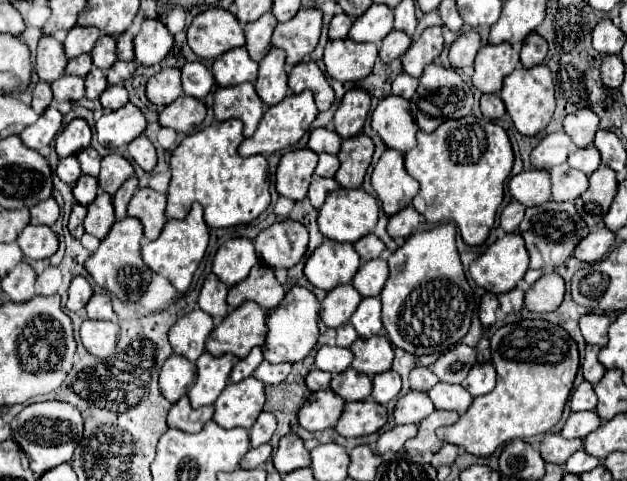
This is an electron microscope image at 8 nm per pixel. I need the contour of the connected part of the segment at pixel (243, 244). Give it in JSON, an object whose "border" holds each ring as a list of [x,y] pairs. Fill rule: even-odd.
{"border":[[[233,238],[227,240],[215,254],[213,272],[229,288],[249,276],[249,270],[259,262],[251,240]]]}

